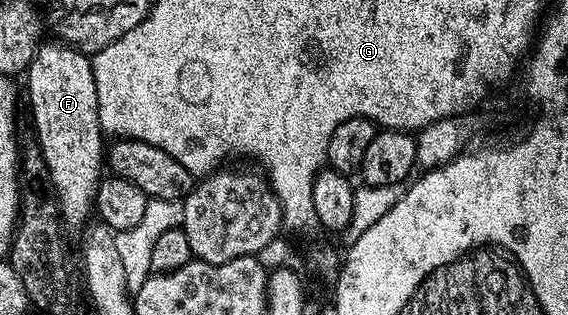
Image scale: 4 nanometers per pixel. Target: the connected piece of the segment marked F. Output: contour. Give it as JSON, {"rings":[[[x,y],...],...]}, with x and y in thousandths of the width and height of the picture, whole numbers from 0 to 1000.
{"rings":[[[79,127],[67,143],[49,216],[51,349],[65,410],[62,451],[72,470],[83,578],[107,663],[109,708],[121,724],[143,724],[165,676],[171,590],[181,562],[181,406],[174,394],[171,238],[158,175],[106,127],[92,130]]]}

